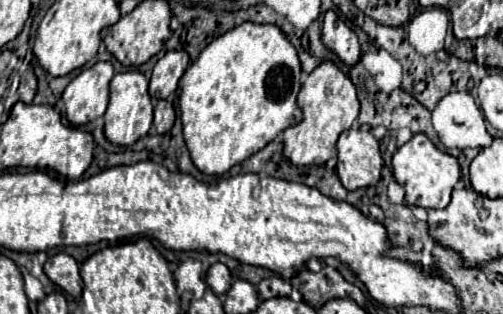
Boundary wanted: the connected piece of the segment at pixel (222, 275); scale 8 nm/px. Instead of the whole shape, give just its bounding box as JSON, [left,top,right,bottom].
[205,263,231,295]

